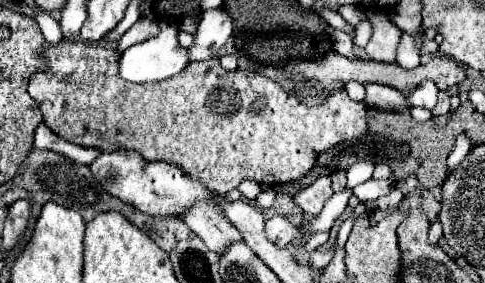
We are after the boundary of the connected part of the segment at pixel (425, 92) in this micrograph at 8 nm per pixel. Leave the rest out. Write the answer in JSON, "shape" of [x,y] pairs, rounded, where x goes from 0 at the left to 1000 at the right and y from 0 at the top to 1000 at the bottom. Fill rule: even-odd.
{"shape":[[[889,286],[872,290],[843,332],[843,360],[852,375],[868,375],[880,389],[893,389],[901,367],[903,311]]]}

